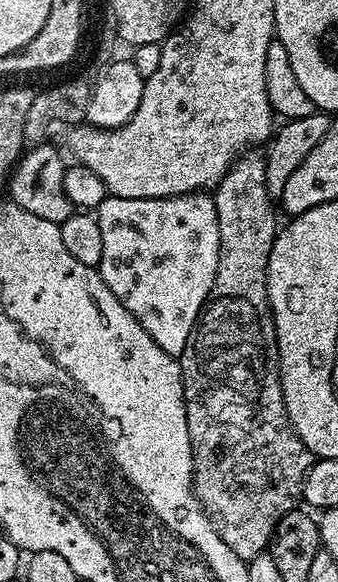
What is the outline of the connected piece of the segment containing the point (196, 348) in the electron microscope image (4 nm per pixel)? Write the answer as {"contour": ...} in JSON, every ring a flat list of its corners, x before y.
{"contour":[[251,148,235,159,227,174,213,191,215,207,217,208,217,224,219,225,219,259,217,260,217,276,213,280,210,301,204,306,199,318,195,322,193,332,185,344,183,353,178,355,179,367,183,373,183,395,187,405,187,423,189,424,189,440,193,452,193,481,195,484,195,495,203,506,203,513,207,519,215,525,215,530,229,544,233,552,244,560,256,558,258,554,264,553,270,547,271,537,275,526,284,518,290,510,300,505,303,497,303,481,309,472,313,461,313,455,309,448,297,436,293,424,287,415,283,389,281,388,281,376,279,375,279,349,277,348,277,336,275,335,275,321,271,315,271,305,267,299,267,269,269,268,269,252,275,243,277,225,275,226,275,210,271,207,273,195,267,190,265,180,265,168,267,167,266,157,258,149]]}

